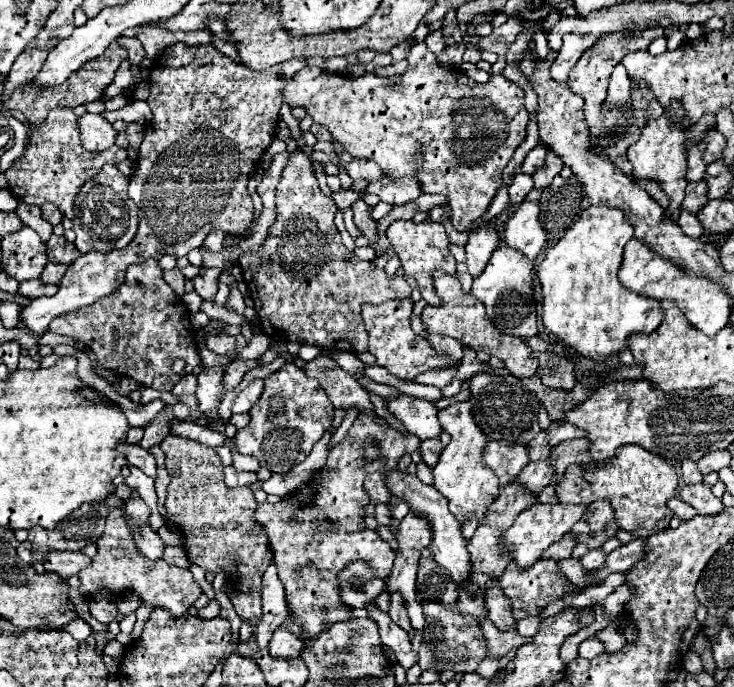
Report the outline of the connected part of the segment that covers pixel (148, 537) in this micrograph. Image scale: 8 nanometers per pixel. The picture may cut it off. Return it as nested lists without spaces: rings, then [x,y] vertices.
[[[143,527],[143,533],[133,533],[133,539],[135,539],[139,551],[141,551],[147,559],[151,559],[151,561],[163,559],[165,543],[161,541],[161,537],[159,537],[151,527]]]

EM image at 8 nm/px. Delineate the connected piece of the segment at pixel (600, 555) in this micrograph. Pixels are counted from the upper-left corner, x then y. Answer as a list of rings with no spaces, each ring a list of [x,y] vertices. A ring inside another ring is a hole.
[[[591,549],[585,557],[581,557],[581,563],[583,563],[585,569],[595,571],[595,569],[603,569],[603,567],[605,567],[605,557],[607,557],[605,551],[601,551],[601,549]]]

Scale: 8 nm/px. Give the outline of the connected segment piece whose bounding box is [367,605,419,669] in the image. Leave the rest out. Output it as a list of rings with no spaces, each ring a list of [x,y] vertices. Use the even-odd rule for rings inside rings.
[[[367,605],[367,613],[379,625],[379,633],[381,633],[383,645],[397,655],[397,663],[403,665],[405,669],[411,669],[419,661],[419,657],[411,649],[411,639],[409,639],[407,631],[403,631],[399,625],[395,625],[389,619],[389,615],[385,611],[377,609],[375,605]]]

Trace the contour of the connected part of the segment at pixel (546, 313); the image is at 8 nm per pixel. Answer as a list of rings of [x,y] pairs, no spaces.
[[[579,193],[579,205],[573,205],[573,219],[575,223],[565,229],[565,235],[547,249],[545,257],[537,265],[537,277],[543,291],[543,325],[567,345],[581,351],[585,357],[605,361],[609,355],[615,355],[627,347],[629,335],[655,331],[663,321],[663,307],[657,299],[625,289],[617,277],[623,261],[623,247],[635,233],[633,225],[625,219],[623,209],[609,207],[607,203],[589,205],[587,197]]]

